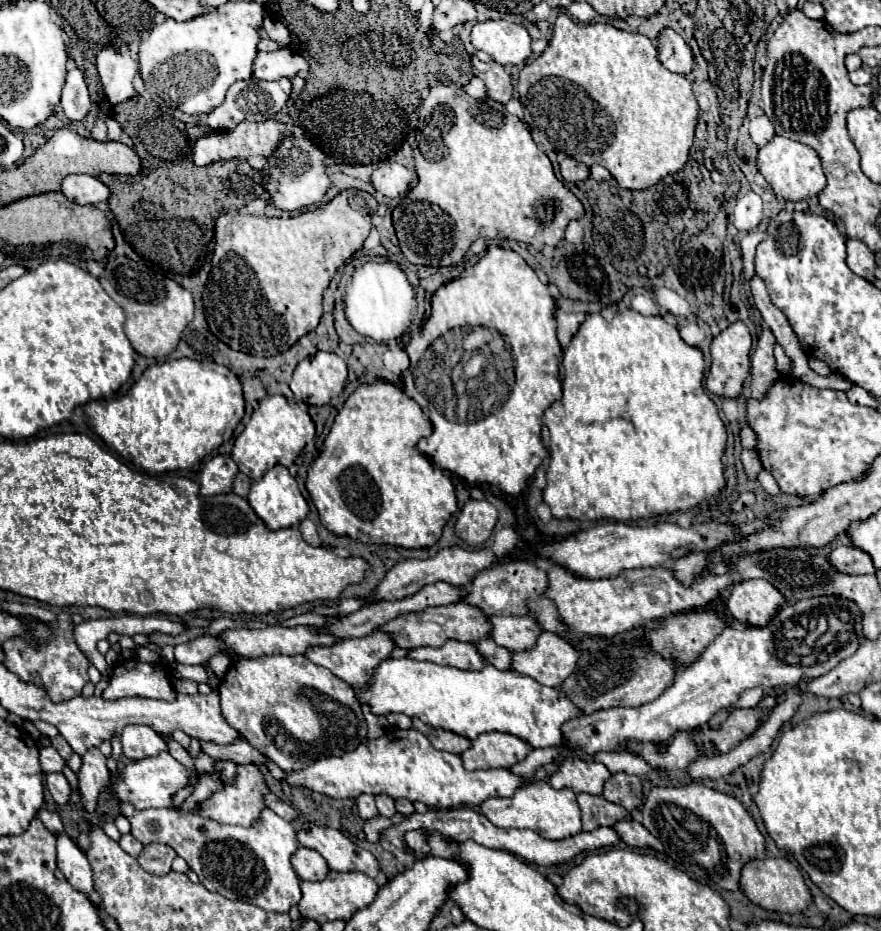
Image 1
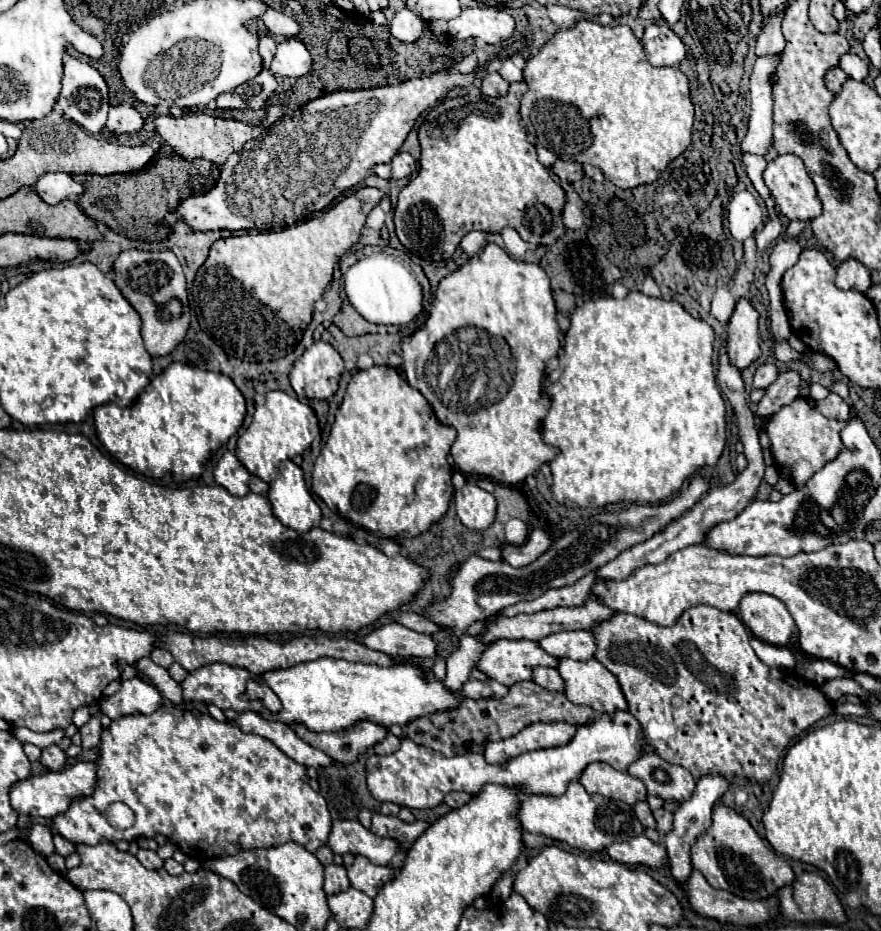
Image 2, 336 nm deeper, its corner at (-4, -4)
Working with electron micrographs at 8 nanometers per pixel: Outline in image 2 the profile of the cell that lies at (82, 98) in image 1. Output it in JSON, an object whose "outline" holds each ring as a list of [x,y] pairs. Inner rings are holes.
{"outline":[[[72,56],[64,58],[64,76],[62,76],[62,90],[58,96],[58,104],[64,112],[64,116],[68,116],[70,120],[74,120],[76,124],[80,124],[82,128],[86,128],[92,134],[98,134],[104,124],[106,124],[106,116],[108,116],[108,88],[104,78],[100,76],[100,72],[96,68],[92,68],[90,64],[84,64]]]}

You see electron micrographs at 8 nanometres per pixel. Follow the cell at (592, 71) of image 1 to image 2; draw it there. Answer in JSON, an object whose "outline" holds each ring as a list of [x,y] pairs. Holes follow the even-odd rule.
{"outline":[[[580,20],[574,28],[568,30],[560,30],[556,32],[542,48],[536,56],[532,56],[526,62],[524,68],[524,80],[528,82],[528,92],[522,96],[520,102],[520,116],[522,120],[528,118],[528,122],[534,126],[536,132],[536,140],[540,146],[552,150],[558,158],[562,160],[572,160],[572,162],[588,162],[596,168],[602,170],[602,174],[616,186],[620,188],[636,188],[642,184],[650,184],[654,182],[660,172],[674,160],[678,158],[692,142],[690,138],[690,130],[692,130],[692,122],[694,122],[694,104],[690,100],[690,90],[688,90],[688,78],[678,70],[678,68],[670,68],[670,66],[662,66],[662,68],[654,68],[648,60],[646,54],[642,50],[640,40],[634,36],[634,32],[628,26],[600,26],[596,22],[590,20]]]}

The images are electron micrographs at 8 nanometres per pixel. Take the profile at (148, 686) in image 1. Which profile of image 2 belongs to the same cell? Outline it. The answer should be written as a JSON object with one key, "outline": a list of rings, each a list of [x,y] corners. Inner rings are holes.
{"outline":[[[140,678],[124,680],[116,694],[102,698],[98,702],[100,712],[108,714],[112,720],[126,714],[152,714],[160,708],[160,704],[160,692]]]}

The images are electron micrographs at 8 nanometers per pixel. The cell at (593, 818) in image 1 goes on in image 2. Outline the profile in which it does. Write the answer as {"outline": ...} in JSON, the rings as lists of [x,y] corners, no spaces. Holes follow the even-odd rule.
{"outline":[[[660,808],[660,810],[654,812],[654,818],[656,818],[656,824],[658,824],[658,832],[660,834],[666,834],[666,832],[672,830],[672,820],[674,820],[674,814],[672,812]]]}

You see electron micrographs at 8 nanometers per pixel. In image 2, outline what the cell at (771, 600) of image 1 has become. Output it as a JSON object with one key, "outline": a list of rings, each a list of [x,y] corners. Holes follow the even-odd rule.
{"outline":[[[746,594],[738,606],[738,616],[756,638],[772,646],[786,646],[796,628],[788,608],[770,594]]]}

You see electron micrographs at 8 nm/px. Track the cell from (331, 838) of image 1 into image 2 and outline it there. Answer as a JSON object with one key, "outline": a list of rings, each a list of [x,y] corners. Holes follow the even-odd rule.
{"outline":[[[356,856],[354,864],[348,868],[348,878],[350,884],[374,898],[378,890],[392,878],[392,868],[390,866],[376,866],[364,856]]]}

